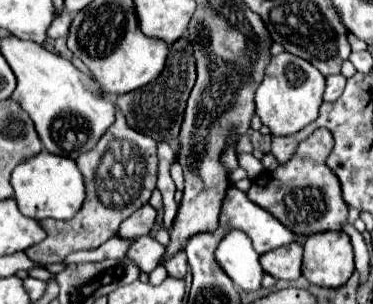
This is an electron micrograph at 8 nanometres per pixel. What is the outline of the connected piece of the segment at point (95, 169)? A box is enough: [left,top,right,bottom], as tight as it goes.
[25,112,157,266]

